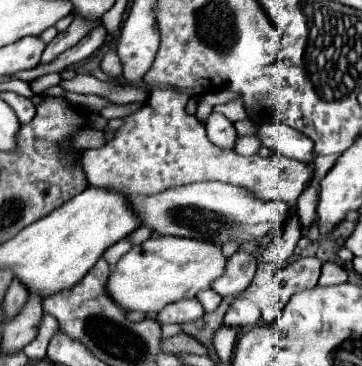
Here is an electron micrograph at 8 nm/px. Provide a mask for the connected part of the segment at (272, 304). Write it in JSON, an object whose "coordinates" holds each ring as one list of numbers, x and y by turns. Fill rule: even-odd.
{"coordinates":[[300,258,286,268,277,269,268,284,261,286,253,280,242,296,256,300,262,310,262,320,272,324,292,294,318,284,320,268,322,262,318,258]]}

